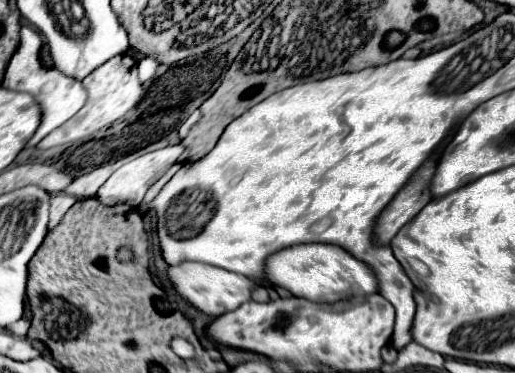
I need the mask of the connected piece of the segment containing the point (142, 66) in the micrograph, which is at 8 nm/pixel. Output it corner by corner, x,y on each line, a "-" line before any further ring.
145,56
145,58
139,62
139,78
141,78
143,82
155,80
157,68
159,68
159,60
157,60
157,58
151,58
151,56

